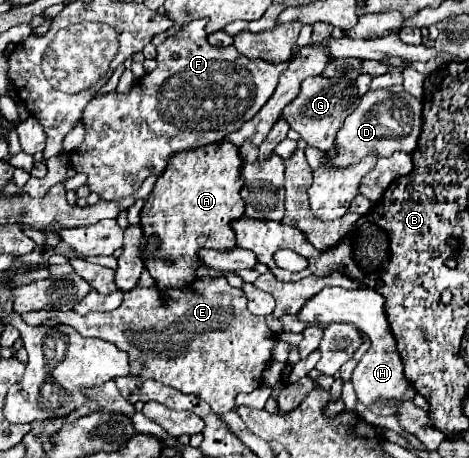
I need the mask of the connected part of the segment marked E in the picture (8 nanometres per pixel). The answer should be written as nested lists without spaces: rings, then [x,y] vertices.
[[[201,273],[193,285],[185,289],[161,291],[157,287],[135,287],[125,293],[123,303],[111,313],[91,311],[81,317],[75,311],[43,311],[43,315],[51,321],[73,327],[83,337],[97,337],[115,343],[129,355],[129,371],[133,375],[161,381],[181,393],[193,393],[207,401],[215,413],[235,409],[235,397],[239,393],[251,393],[261,385],[261,373],[271,359],[271,347],[275,343],[275,335],[265,325],[265,317],[249,313],[247,297],[241,289],[231,287],[225,277],[213,279]]]

